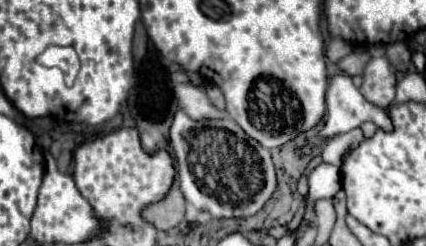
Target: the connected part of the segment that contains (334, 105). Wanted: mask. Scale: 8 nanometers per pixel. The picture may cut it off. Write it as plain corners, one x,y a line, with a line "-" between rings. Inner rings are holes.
335,75
329,81
327,89
327,113
323,119
323,129
319,131
321,139
331,139
351,129
357,129
365,121
373,121
383,131
393,131
391,117
379,107
365,101
359,89
347,75

